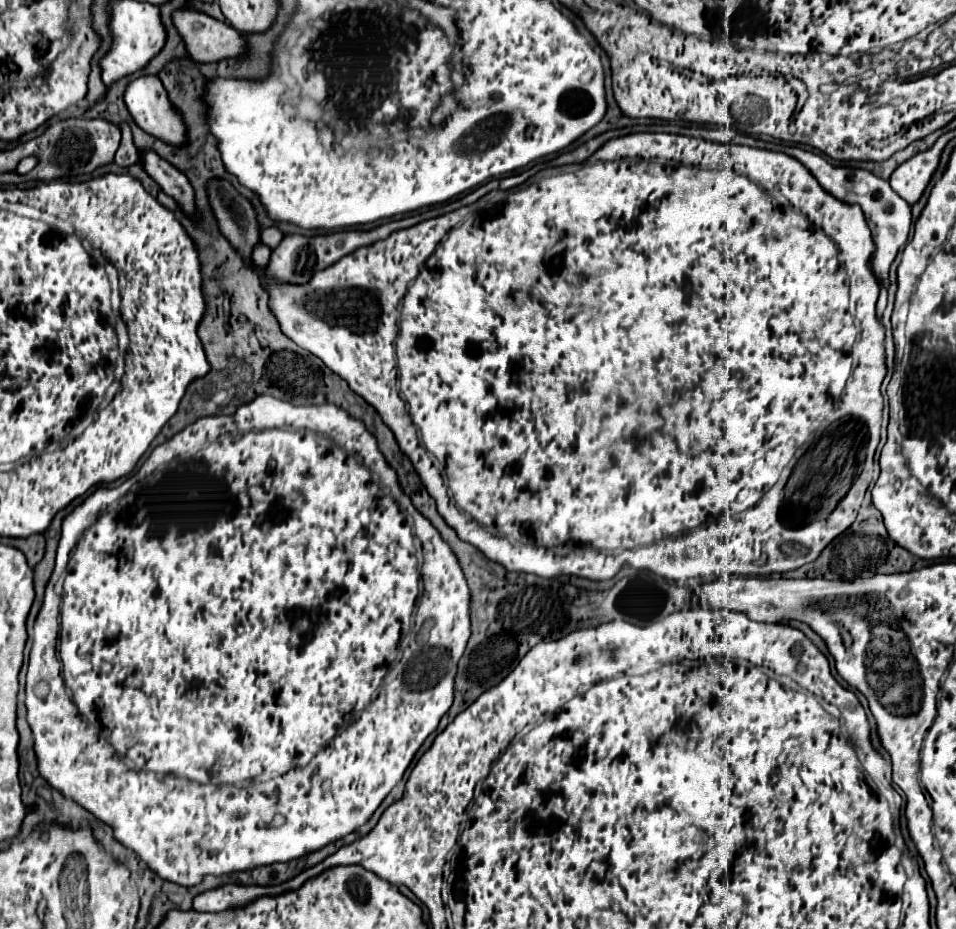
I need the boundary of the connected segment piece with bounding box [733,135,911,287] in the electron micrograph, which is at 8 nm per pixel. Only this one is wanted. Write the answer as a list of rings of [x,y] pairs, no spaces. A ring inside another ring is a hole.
[[[735,135],[733,137],[733,143],[737,145],[749,145],[749,147],[763,147],[763,149],[771,149],[771,151],[783,151],[791,157],[795,157],[797,161],[801,161],[809,173],[819,181],[819,185],[831,193],[835,199],[843,201],[843,203],[857,203],[861,205],[865,217],[867,217],[867,223],[871,227],[871,233],[873,233],[873,241],[877,245],[877,251],[875,251],[875,257],[871,261],[871,267],[873,267],[873,273],[877,277],[881,277],[885,281],[885,287],[887,287],[887,273],[889,273],[889,267],[897,255],[897,251],[905,245],[907,241],[907,235],[909,235],[909,227],[911,227],[911,207],[891,189],[891,185],[885,181],[885,179],[879,179],[875,177],[871,171],[867,169],[849,169],[849,167],[833,167],[831,163],[827,163],[823,157],[811,153],[811,151],[805,151],[801,147],[791,147],[791,145],[781,145],[781,143],[769,143],[769,141],[761,141],[761,139],[755,139],[755,137],[749,137],[749,135]]]

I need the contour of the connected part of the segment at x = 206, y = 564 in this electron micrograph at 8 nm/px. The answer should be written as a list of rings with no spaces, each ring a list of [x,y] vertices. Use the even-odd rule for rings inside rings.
[[[261,395],[247,405],[241,405],[235,415],[197,419],[181,433],[155,447],[149,457],[151,459],[147,459],[143,467],[123,485],[117,489],[97,489],[97,493],[87,497],[83,505],[62,521],[54,570],[34,624],[25,705],[27,723],[35,735],[39,773],[47,779],[47,783],[107,823],[113,829],[115,839],[135,851],[159,877],[191,887],[209,873],[223,875],[253,869],[257,865],[287,863],[341,839],[371,817],[371,813],[403,777],[421,743],[437,729],[439,719],[453,703],[457,661],[461,659],[471,635],[469,587],[453,551],[401,491],[395,471],[389,469],[377,449],[375,437],[361,421],[349,417],[335,405],[325,403],[295,407],[271,395]],[[379,481],[387,483],[383,489],[389,489],[391,497],[383,493]],[[415,535],[421,539],[423,547],[423,569],[429,569],[431,633],[425,643],[417,641],[417,635],[411,635],[411,617],[421,579],[413,547]],[[66,568],[67,577],[60,598],[54,591],[54,585]],[[403,637],[409,637],[409,645],[405,645],[399,657],[399,641]],[[387,665],[389,687],[381,687]],[[37,685],[45,685],[45,695],[35,693]],[[277,815],[283,817],[281,825],[273,825],[273,817]]]

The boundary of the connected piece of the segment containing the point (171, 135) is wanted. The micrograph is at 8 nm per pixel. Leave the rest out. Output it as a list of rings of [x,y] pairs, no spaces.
[[[139,77],[139,79],[131,81],[125,91],[125,103],[127,103],[127,109],[133,117],[133,121],[145,133],[149,133],[169,145],[181,145],[181,143],[185,145],[185,121],[183,121],[181,113],[177,113],[177,109],[173,109],[159,77]]]

